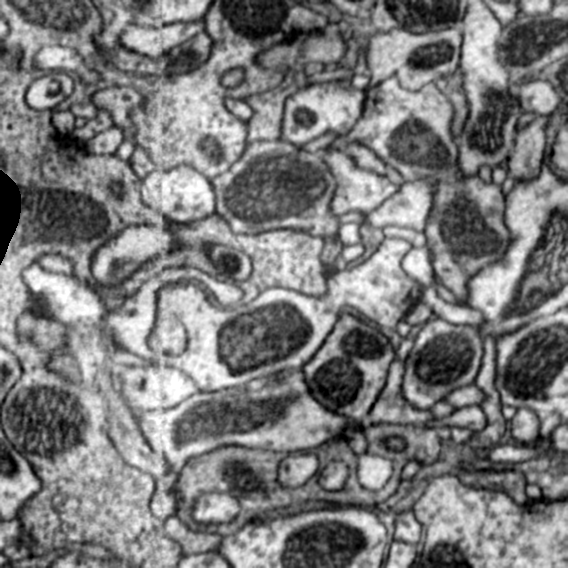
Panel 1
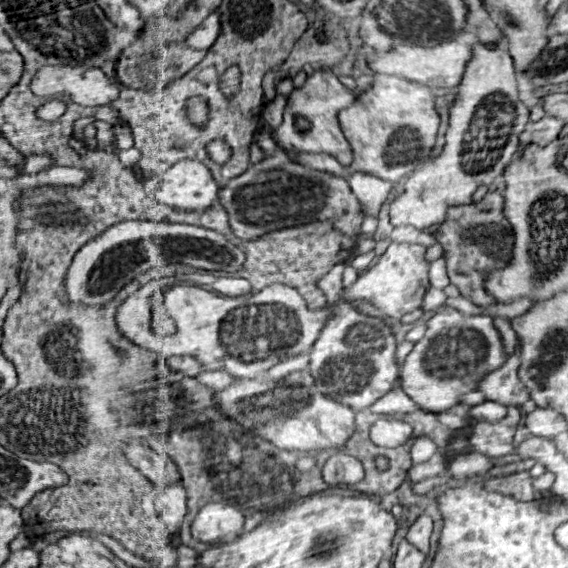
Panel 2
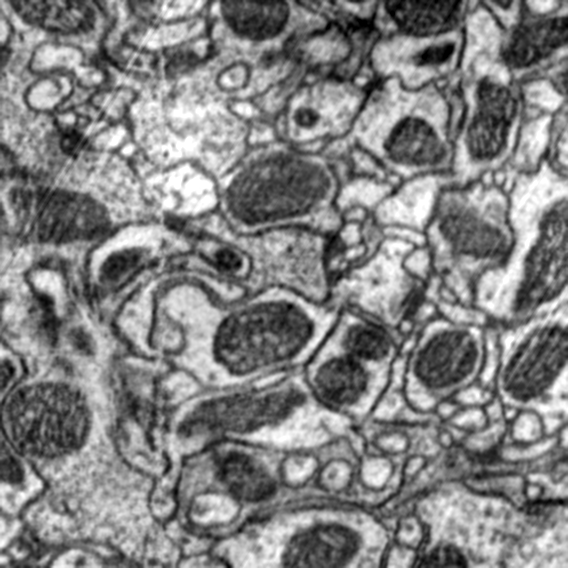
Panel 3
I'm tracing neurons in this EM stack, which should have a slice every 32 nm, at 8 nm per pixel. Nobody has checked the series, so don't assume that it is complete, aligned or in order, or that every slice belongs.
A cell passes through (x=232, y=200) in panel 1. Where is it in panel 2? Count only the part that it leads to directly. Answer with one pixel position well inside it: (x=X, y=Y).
(x=277, y=195)

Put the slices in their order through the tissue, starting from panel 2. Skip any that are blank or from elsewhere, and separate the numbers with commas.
2, 3, 1

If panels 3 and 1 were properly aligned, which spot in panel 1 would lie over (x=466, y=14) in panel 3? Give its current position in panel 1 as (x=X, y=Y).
(x=466, y=14)

